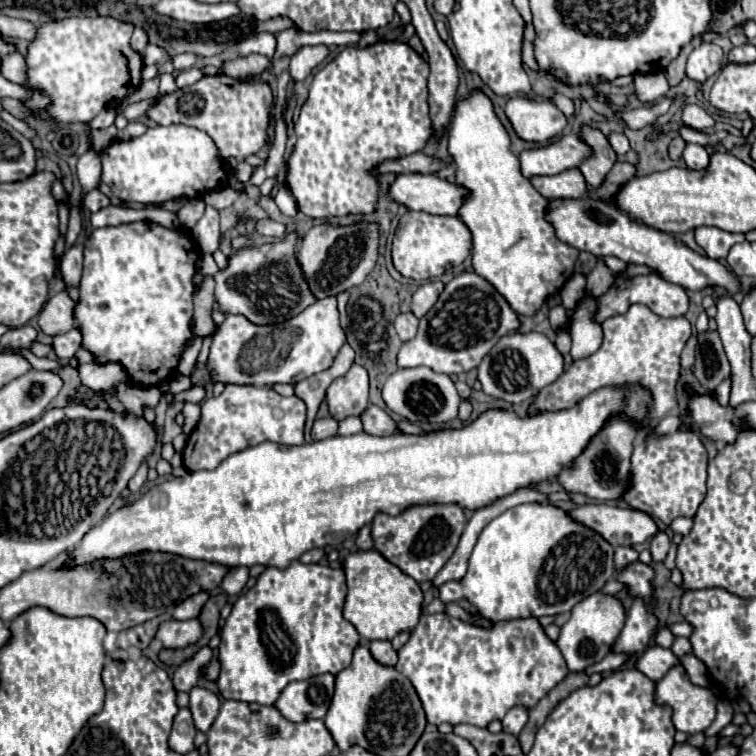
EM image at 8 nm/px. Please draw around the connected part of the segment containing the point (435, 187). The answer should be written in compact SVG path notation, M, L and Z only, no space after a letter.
M401 174L391 186L391 196L409 210L457 216L461 204L469 196L469 190L441 180L435 174Z

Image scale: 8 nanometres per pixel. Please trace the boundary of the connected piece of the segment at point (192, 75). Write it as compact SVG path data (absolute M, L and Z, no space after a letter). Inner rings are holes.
M191 68L191 70L183 70L183 72L179 72L179 74L175 76L175 82L177 82L179 88L183 88L183 86L191 86L191 84L195 84L195 82L201 80L203 76L205 76L203 70L199 70L199 68Z

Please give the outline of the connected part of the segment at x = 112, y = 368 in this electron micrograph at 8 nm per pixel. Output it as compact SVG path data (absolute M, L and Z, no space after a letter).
M79 348L73 358L77 360L81 384L89 386L91 390L111 390L119 384L129 382L125 370L119 364L95 364L93 354L85 348Z

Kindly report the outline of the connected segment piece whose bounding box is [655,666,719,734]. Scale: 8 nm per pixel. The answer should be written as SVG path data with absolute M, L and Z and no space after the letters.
M675 666L657 682L659 704L673 708L673 724L685 734L699 734L715 720L717 694L711 688L695 686L683 666Z

